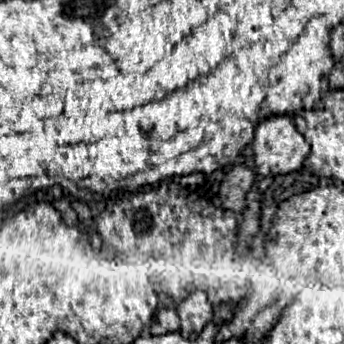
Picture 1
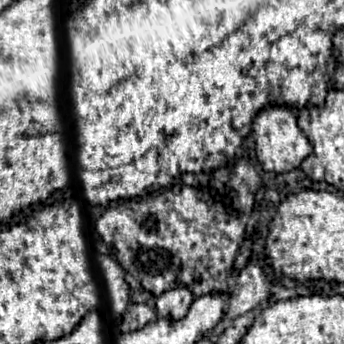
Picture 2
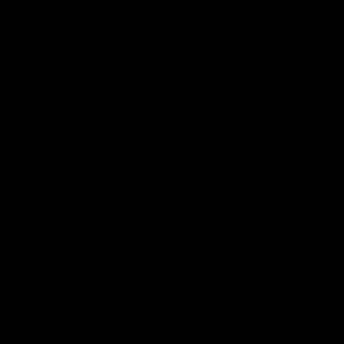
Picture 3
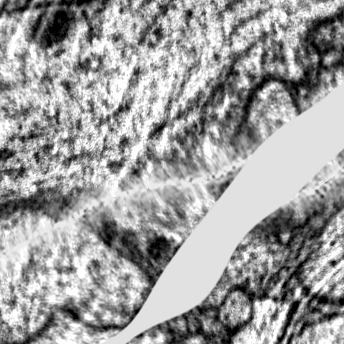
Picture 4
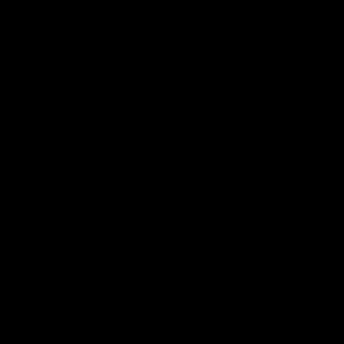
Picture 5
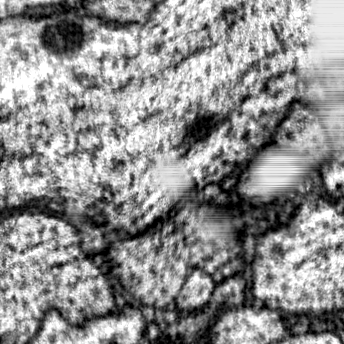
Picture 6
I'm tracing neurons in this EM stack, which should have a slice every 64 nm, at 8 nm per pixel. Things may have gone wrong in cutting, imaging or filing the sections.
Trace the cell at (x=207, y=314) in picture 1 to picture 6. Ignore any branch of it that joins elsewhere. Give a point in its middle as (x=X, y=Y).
(x=197, y=290)

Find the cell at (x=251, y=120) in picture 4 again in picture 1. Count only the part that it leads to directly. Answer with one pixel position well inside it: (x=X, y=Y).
(x=280, y=149)

